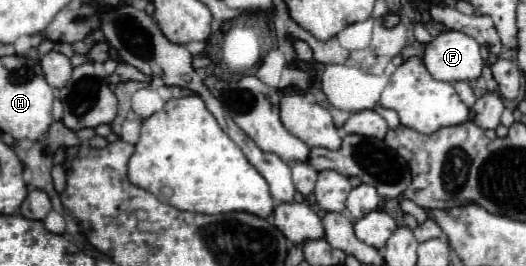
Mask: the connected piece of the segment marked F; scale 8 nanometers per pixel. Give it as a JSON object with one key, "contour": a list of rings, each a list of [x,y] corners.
{"contour":[[[442,32],[438,38],[426,44],[422,56],[428,72],[436,80],[476,80],[482,72],[480,44],[464,32]]]}

